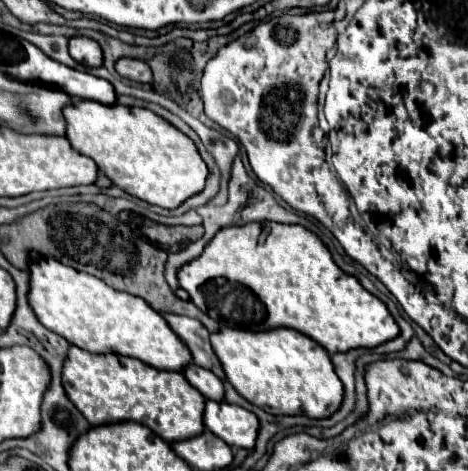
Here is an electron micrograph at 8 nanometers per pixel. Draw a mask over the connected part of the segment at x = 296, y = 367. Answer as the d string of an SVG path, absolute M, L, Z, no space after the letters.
M221 328L217 334L211 334L211 344L233 388L269 414L327 418L337 412L343 402L343 382L333 370L329 352L297 330L277 328L269 332L249 332Z

